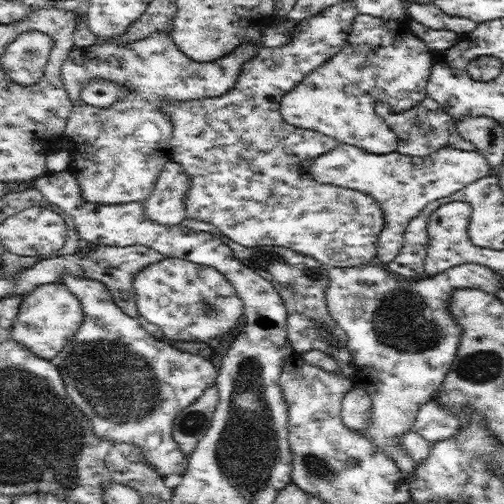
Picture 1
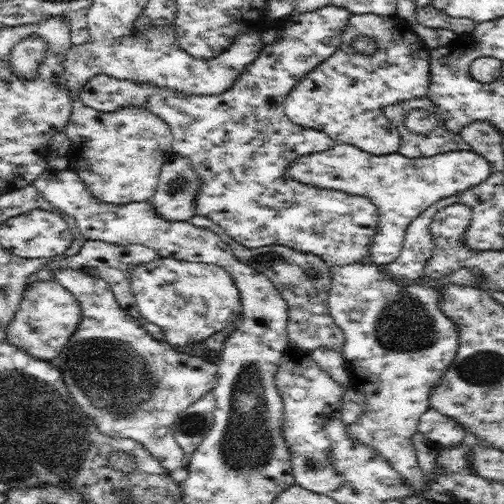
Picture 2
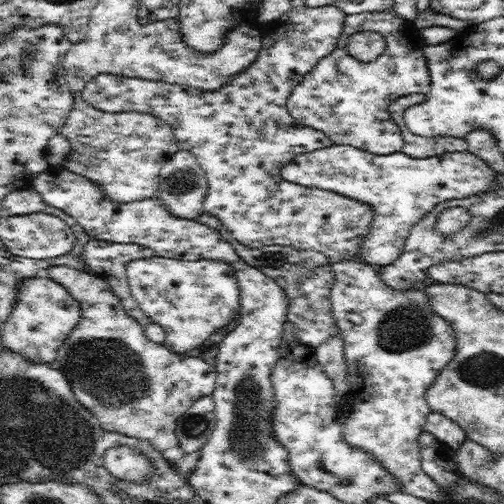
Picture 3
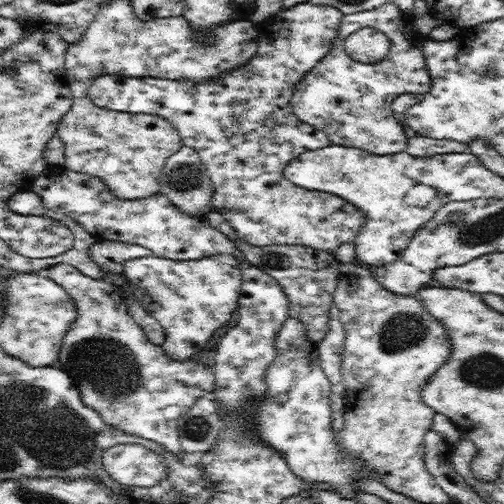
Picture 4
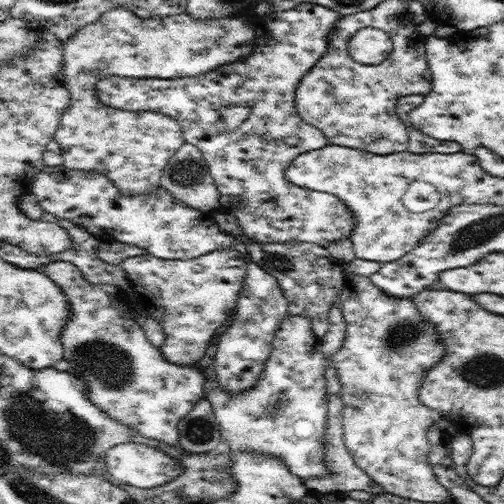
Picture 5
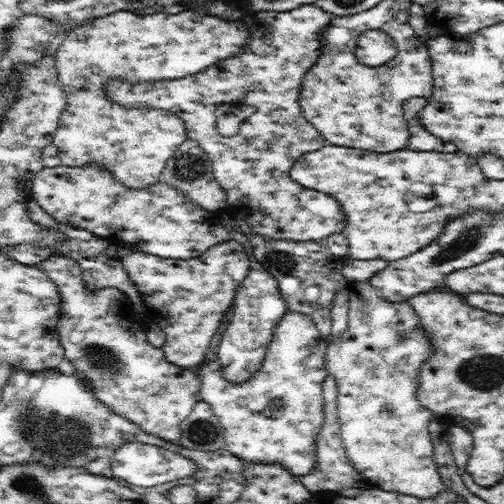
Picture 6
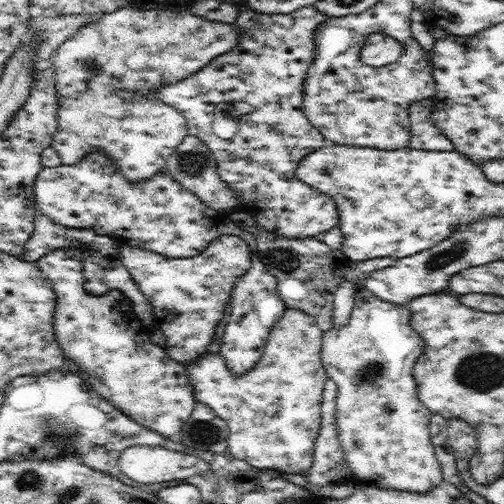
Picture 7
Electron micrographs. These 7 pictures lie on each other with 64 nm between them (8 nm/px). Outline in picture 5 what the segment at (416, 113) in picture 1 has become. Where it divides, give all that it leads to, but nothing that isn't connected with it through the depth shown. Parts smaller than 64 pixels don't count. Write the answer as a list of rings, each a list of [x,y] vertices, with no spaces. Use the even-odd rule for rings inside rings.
[[[409,94],[409,96],[401,96],[395,104],[395,114],[401,120],[401,124],[407,128],[407,136],[409,136],[409,146],[407,152],[411,154],[455,154],[461,152],[463,148],[457,142],[447,142],[447,140],[435,140],[431,136],[421,134],[419,130],[415,130],[409,122],[409,110],[417,108],[423,102],[421,94]]]

